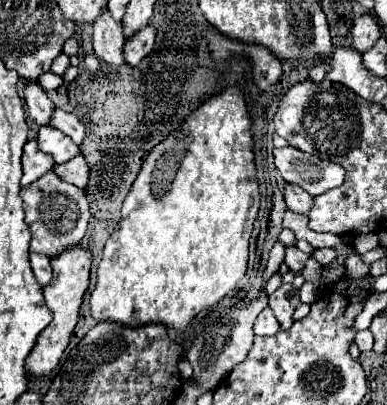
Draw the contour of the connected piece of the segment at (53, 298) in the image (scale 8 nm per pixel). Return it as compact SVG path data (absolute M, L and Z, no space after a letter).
M75 245L75 247L67 247L65 251L61 251L57 257L51 259L53 265L53 281L49 285L43 287L43 295L47 301L47 307L53 311L53 321L39 333L37 343L33 347L33 351L27 357L27 369L31 375L47 375L49 371L55 369L61 353L65 351L65 347L69 345L69 337L79 321L79 307L83 301L83 295L89 287L89 273L91 273L91 251L87 251L83 245Z

